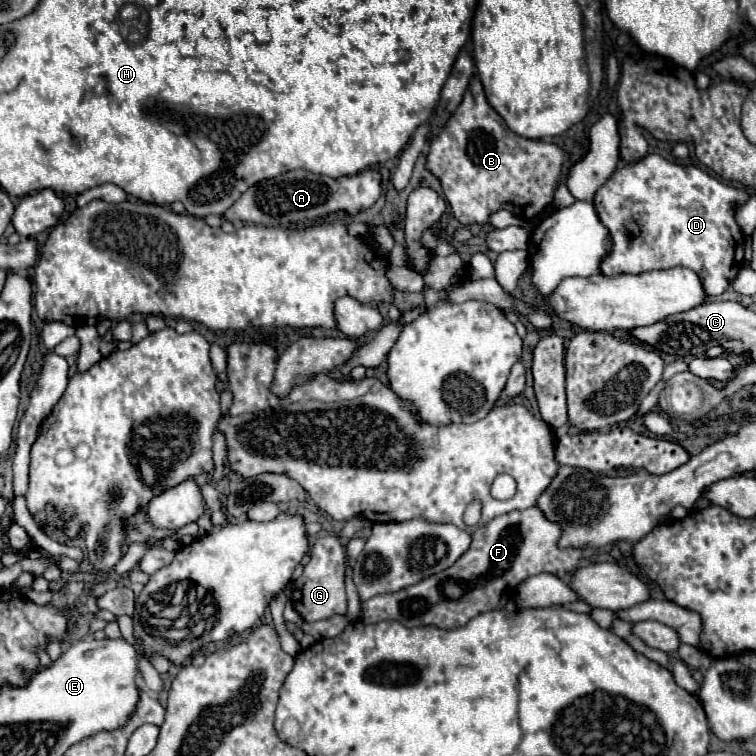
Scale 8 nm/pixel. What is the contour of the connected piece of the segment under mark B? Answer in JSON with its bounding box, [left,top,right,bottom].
[427,76,567,226]

